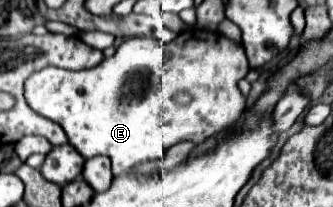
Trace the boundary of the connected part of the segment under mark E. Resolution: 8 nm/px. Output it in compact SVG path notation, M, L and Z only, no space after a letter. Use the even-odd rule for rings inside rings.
M186 28L168 44L162 44L156 38L128 38L116 48L112 58L104 58L98 66L88 70L72 72L48 66L26 80L24 96L38 114L58 122L66 130L68 142L84 158L98 154L108 156L112 160L112 172L118 176L136 164L162 160L162 154L178 142L192 140L194 144L202 144L214 132L234 124L246 108L246 98L242 96L238 82L248 74L248 70L250 66L240 44L216 32ZM178 92L186 92L190 102L178 104L174 100Z

